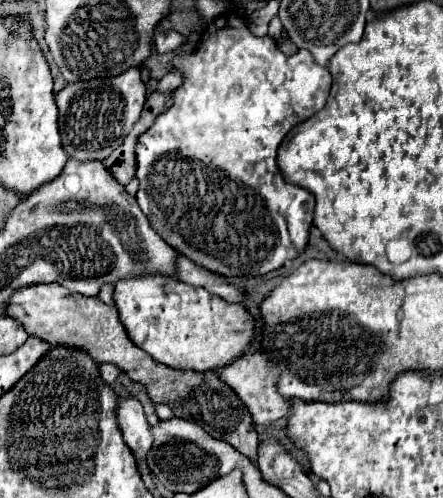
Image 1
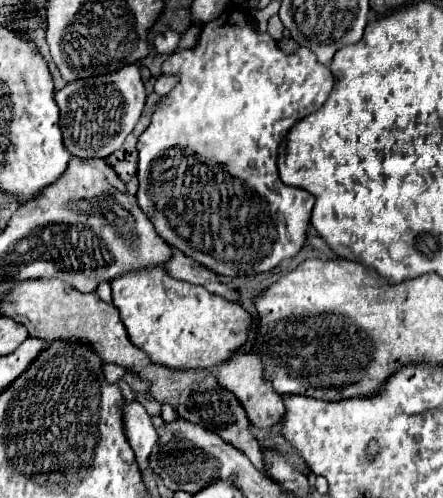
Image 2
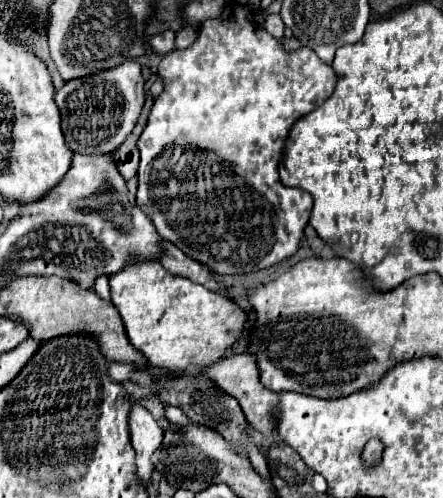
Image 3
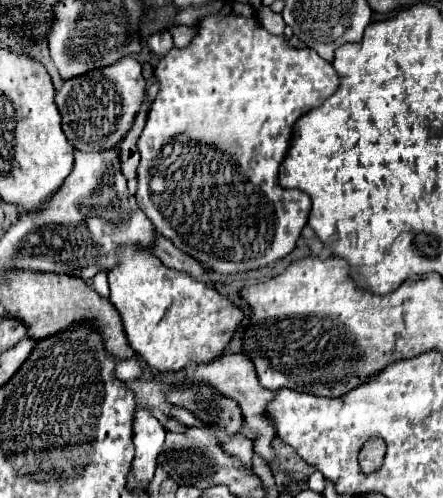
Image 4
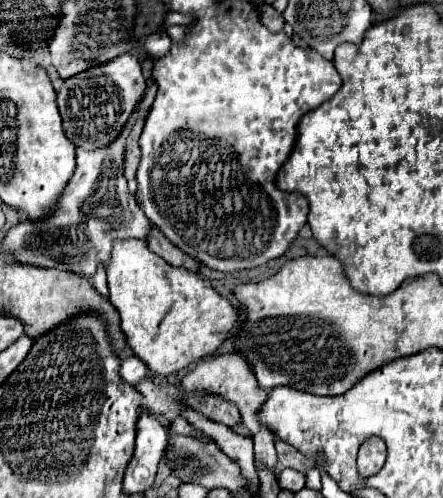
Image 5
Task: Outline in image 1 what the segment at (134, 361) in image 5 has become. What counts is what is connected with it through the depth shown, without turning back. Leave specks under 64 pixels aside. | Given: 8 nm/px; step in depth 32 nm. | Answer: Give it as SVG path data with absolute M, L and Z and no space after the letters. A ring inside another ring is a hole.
M100 364L100 374L102 374L102 380L106 380L108 384L112 384L122 374L122 370L116 368L114 364Z

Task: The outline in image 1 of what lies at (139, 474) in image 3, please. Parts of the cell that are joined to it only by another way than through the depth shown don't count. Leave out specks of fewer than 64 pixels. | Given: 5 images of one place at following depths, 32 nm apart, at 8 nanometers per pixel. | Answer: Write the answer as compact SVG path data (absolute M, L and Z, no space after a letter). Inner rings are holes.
M120 398L118 424L126 444L136 458L146 458L152 448L152 426L146 420L144 408L136 398Z

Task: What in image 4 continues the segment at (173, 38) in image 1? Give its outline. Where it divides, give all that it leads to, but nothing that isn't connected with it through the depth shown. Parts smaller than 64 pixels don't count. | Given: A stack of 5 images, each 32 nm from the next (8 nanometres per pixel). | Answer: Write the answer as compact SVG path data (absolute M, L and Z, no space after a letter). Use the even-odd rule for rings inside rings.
M164 30L164 32L156 32L156 34L152 34L152 36L148 38L146 46L148 46L148 50L150 50L152 54L164 56L174 44L172 44L172 36L170 36L170 32Z

